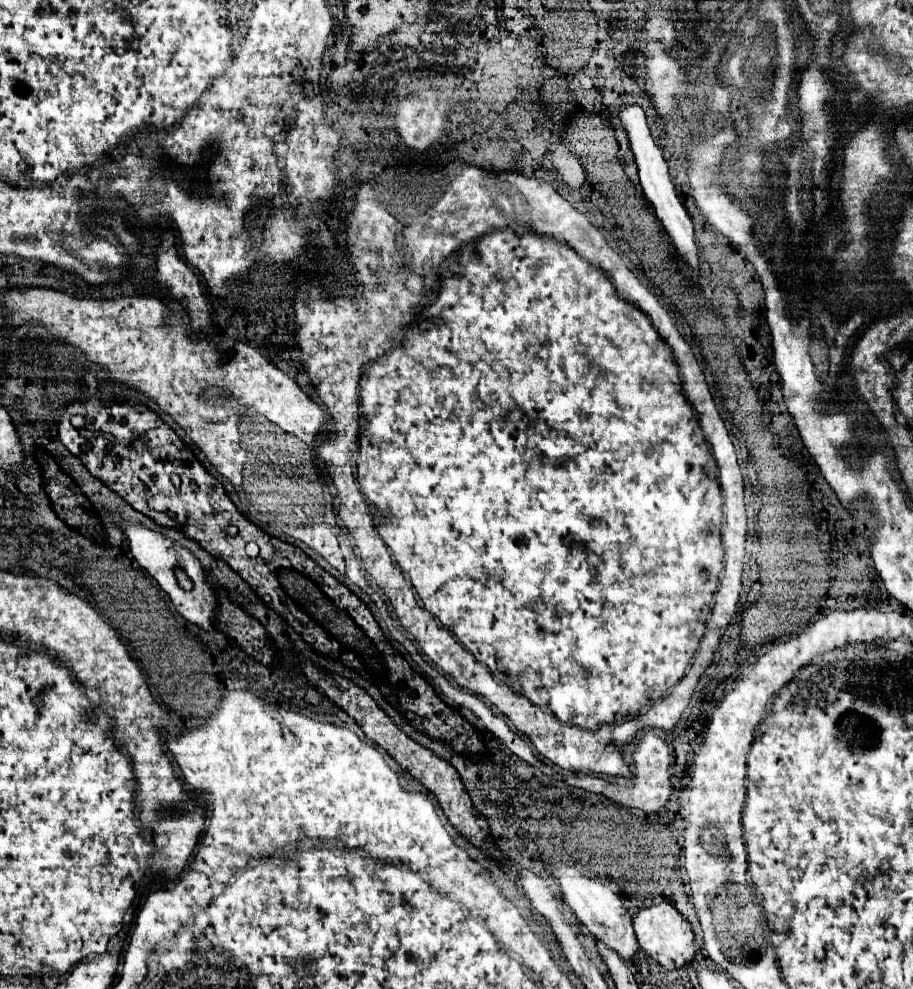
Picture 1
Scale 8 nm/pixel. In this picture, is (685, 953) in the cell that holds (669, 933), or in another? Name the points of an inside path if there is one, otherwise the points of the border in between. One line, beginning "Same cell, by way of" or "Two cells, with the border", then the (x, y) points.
Same cell, by way of (679, 943)

